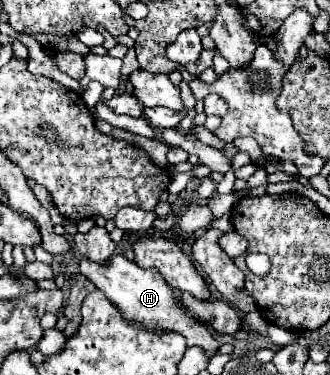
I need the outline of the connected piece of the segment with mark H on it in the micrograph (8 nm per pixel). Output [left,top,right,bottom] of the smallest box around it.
[79,254,219,356]

